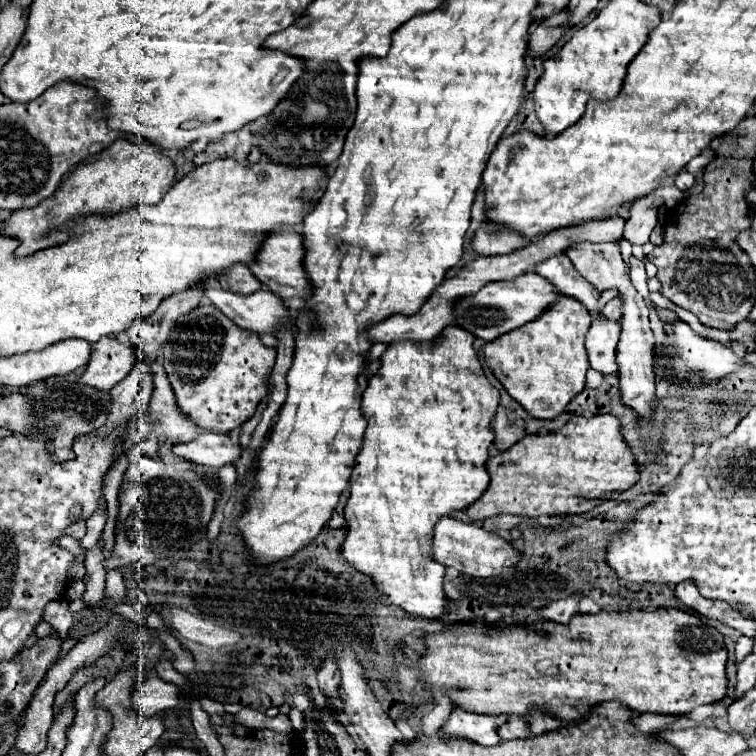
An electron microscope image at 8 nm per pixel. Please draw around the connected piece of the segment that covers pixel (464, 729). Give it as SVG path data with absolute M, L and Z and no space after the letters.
M455 706L449 720L439 730L439 736L441 738L463 738L463 740L471 740L481 746L495 746L501 742L497 730L501 724L505 724L505 720L507 716L477 714L477 712L467 712Z

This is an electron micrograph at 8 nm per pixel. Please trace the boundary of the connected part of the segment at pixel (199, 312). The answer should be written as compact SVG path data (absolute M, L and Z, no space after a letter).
M197 306L183 318L187 318L187 322L179 324L173 334L169 334L163 346L163 366L177 400L177 408L181 408L181 414L191 416L191 420L201 430L229 434L231 430L247 422L255 414L259 402L267 396L269 376L275 364L275 348L265 346L255 332L237 328L237 324L233 324L215 306Z

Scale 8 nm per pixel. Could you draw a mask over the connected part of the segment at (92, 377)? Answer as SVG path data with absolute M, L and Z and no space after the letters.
M101 338L91 344L91 360L81 374L79 382L103 392L109 392L117 382L121 382L133 368L135 354L131 346L119 344L115 338Z

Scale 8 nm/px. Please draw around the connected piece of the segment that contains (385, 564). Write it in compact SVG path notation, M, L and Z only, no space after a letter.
M447 326L443 330L443 334L439 338L435 338L433 342L393 342L389 344L387 352L381 358L381 370L369 380L369 386L363 392L363 402L361 402L361 410L367 418L367 430L365 430L365 440L363 440L363 448L355 460L355 468L351 474L351 494L345 506L345 526L347 526L347 538L341 546L341 556L347 564L351 564L357 572L369 576L375 584L375 588L383 594L381 602L385 606L397 606L401 610L405 610L411 616L417 618L429 618L429 620L437 620L445 614L445 592L443 592L443 580L445 580L445 566L441 566L439 562L433 560L433 528L437 524L439 518L443 516L451 516L453 512L465 510L467 506L471 506L489 486L489 474L485 470L487 458L489 458L489 446L495 440L495 434L491 430L491 420L495 418L495 410L499 406L499 390L495 386L491 386L491 382L485 378L481 362L477 358L477 352L473 348L473 340L475 336L457 328L457 326Z

